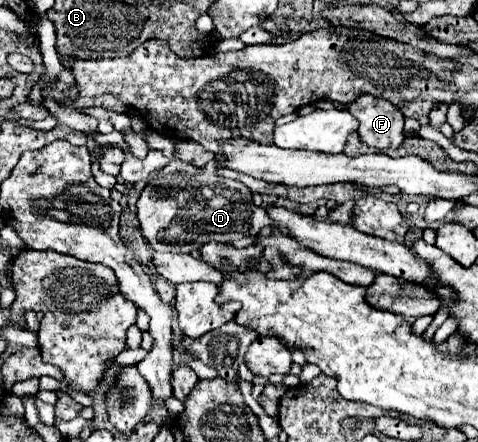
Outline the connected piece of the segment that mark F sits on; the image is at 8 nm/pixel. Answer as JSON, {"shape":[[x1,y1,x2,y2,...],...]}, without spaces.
{"shape":[[361,94,347,108,361,122,357,134,363,144,383,152,397,150,403,146,405,118,391,102,375,98,371,94]]}

